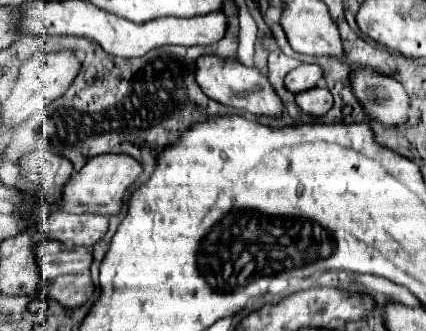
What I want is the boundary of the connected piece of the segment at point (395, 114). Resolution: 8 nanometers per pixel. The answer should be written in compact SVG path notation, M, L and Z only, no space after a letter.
M355 66L351 82L355 96L369 116L385 126L399 126L407 120L409 96L397 80L377 74L371 68Z

